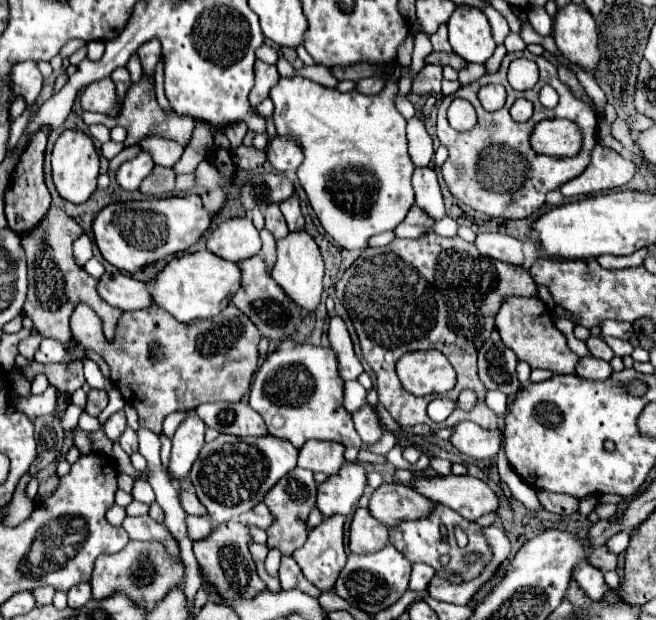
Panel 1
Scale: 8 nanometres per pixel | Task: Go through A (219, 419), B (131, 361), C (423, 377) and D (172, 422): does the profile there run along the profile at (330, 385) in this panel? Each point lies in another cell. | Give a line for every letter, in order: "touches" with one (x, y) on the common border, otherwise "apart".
A: touches (260, 416)
B: touches (251, 378)
C: apart
D: apart

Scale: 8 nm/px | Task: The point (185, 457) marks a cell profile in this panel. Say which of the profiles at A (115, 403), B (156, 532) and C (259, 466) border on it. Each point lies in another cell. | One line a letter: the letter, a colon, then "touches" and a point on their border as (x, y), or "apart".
A: apart
B: apart
C: touches (195, 459)

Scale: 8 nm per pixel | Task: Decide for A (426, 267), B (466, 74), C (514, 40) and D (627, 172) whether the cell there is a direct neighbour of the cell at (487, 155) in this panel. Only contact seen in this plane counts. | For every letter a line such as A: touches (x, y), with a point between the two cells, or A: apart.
A: apart
B: touches (473, 81)
C: touches (516, 51)
D: touches (583, 170)

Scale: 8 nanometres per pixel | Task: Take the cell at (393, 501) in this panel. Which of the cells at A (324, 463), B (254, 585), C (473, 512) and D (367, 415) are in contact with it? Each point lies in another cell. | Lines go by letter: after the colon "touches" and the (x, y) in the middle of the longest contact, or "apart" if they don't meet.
A: apart
B: apart
C: touches (423, 495)
D: apart

